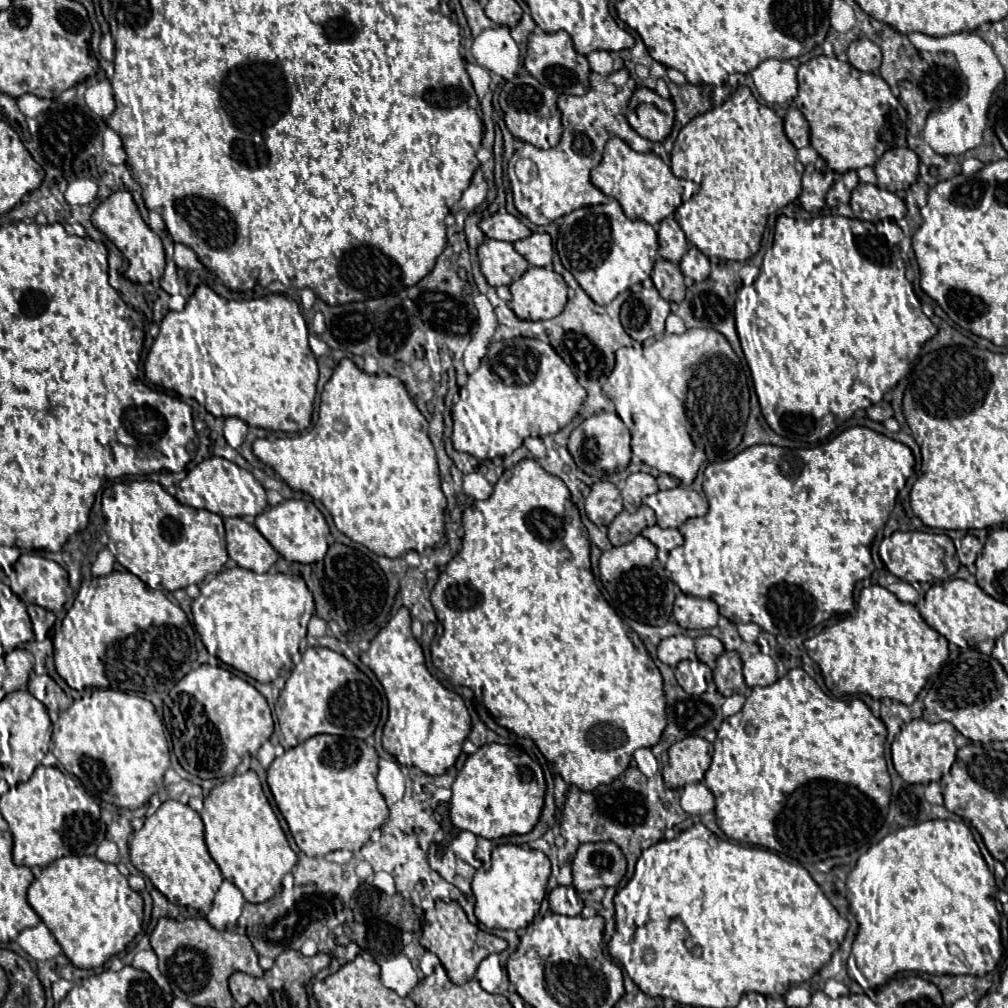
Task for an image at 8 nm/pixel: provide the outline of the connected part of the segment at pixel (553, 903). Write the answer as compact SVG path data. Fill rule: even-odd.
M557 886L555 890L551 890L551 894L549 894L549 908L553 912L557 912L557 914L563 914L563 916L575 916L575 910L571 908L563 886Z

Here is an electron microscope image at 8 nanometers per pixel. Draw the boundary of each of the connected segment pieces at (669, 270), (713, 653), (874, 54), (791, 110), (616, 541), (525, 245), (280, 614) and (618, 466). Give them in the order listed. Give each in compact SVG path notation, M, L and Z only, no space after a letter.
M661 256L655 260L653 266L653 284L657 288L657 292L663 296L663 300L667 302L681 302L685 296L685 282L683 282L683 274L679 270L677 264L663 260Z
M701 636L695 640L695 648L697 648L697 658L701 662L705 662L709 668L715 668L715 660L717 656L721 656L725 652L721 640L717 640L715 636Z
M859 38L849 44L849 64L861 72L877 72L881 66L881 50L869 38Z
M793 104L787 108L783 122L785 122L785 134L795 148L803 148L809 144L809 124Z
M641 506L637 512L621 512L611 524L609 524L609 540L613 546L621 546L631 542L643 528L655 524L655 512L651 508Z
M541 232L541 234L531 234L529 238L517 240L515 250L533 266L541 266L541 268L553 268L551 258L553 258L553 244L551 244L551 236Z
M233 568L217 574L201 584L201 596L193 600L195 628L211 656L217 656L223 664L251 676L257 682L273 682L279 674L287 676L293 668L293 654L299 650L299 642L307 634L307 622L315 614L313 596L307 590L301 576L265 572L255 574L245 568Z
M601 412L601 414L589 416L571 432L567 450L581 472L593 478L601 478L613 472L623 472L629 466L629 460L631 460L629 442L631 442L631 434L627 432L627 426L619 420L619 416L615 412Z

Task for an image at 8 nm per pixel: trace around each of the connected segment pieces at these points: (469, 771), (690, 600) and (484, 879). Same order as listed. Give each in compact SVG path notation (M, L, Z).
M489 743L467 758L451 790L451 822L475 836L495 840L533 830L543 808L545 778L541 766L529 754L519 748Z
M679 594L673 604L673 618L681 628L713 628L717 626L719 612L713 600Z
M503 844L491 852L489 870L477 870L471 882L475 896L475 916L487 928L505 928L519 930L531 924L535 918L543 898L545 886L551 874L549 858L539 850L530 848L527 844Z

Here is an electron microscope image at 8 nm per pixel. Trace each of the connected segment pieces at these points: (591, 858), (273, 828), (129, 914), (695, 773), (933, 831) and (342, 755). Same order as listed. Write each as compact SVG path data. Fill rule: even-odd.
M613 842L581 844L573 860L573 886L577 892L591 892L599 886L617 886L625 876L625 856Z
M249 770L215 786L205 798L201 820L205 824L207 850L223 878L231 880L251 904L271 900L277 888L281 888L283 876L297 864L297 854L291 850L281 830L279 820L261 790L257 774Z
M63 856L45 866L43 872L39 866L31 870L35 878L41 876L29 886L27 900L75 968L103 966L111 956L125 950L141 930L143 898L129 888L115 864L101 862L95 856Z
M687 736L675 742L669 750L669 762L663 766L667 788L681 788L691 782L701 782L711 764L713 744L699 736Z
M929 820L887 834L859 856L847 876L847 890L851 912L859 922L847 969L864 990L880 987L902 972L985 976L1001 958L995 878L963 821ZM953 944L959 948L959 956L951 952Z
M319 734L289 748L267 770L267 784L279 812L289 824L291 836L307 856L325 856L335 850L357 852L389 816L389 808L377 790L377 752L365 740Z

